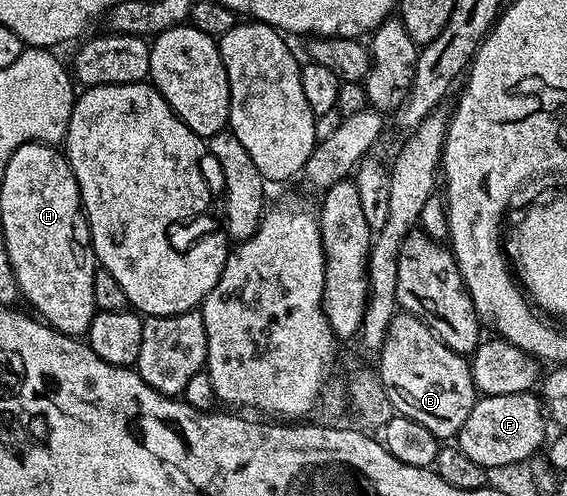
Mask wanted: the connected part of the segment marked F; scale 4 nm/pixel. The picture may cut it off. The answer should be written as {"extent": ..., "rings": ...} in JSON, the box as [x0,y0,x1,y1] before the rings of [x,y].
{"extent":[455,390,547,472],"rings":[[[524,390],[523,392],[511,392],[507,396],[486,394],[478,397],[477,403],[471,408],[471,416],[463,420],[463,428],[456,436],[455,445],[487,472],[500,466],[525,464],[530,461],[529,456],[536,452],[541,441],[543,441],[542,444],[546,441],[545,422],[547,426],[547,411],[542,399],[536,393]]]}

